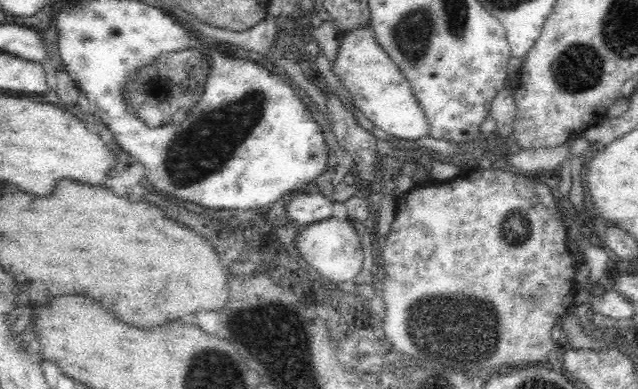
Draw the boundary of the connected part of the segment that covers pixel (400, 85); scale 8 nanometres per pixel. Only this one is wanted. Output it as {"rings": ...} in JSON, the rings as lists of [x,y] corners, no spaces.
{"rings":[[[361,24],[339,36],[331,71],[351,95],[352,106],[375,126],[399,139],[417,140],[429,135],[430,126],[405,74],[377,42],[369,25]]]}

